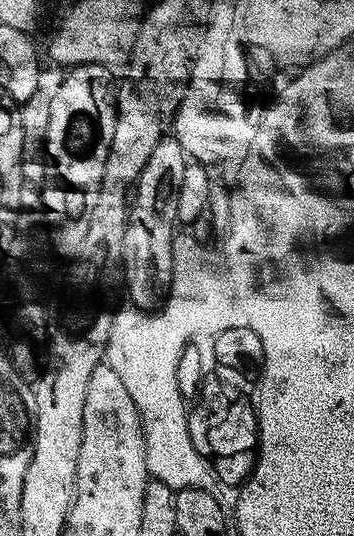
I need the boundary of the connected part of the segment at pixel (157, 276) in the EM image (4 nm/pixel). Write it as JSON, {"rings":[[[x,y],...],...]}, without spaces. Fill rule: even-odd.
{"rings":[[[167,138],[156,146],[148,166],[144,166],[142,176],[132,196],[130,221],[124,238],[124,281],[128,300],[135,308],[154,310],[166,303],[170,286],[174,283],[174,224],[178,219],[178,195],[180,182],[184,182],[184,170],[188,157],[184,146],[176,138]]]}

